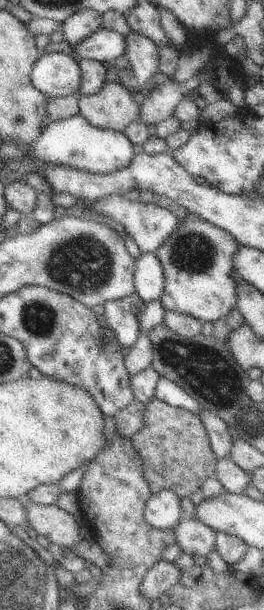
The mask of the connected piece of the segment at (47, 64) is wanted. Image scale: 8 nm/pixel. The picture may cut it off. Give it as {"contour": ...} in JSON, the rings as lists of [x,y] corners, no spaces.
{"contour":[[[66,53],[43,54],[31,71],[32,85],[50,98],[80,95],[81,67]]]}

